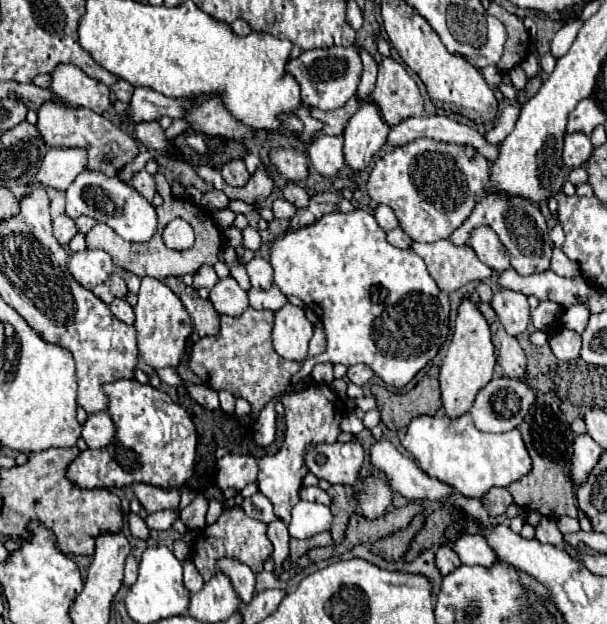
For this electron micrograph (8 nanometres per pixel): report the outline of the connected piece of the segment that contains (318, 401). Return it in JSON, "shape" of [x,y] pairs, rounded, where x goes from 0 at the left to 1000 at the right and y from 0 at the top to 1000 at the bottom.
{"shape":[[[509,615],[502,625],[496,628],[483,628],[479,635],[470,635],[466,641],[470,651],[470,705],[463,721],[453,731],[437,731],[427,737],[427,788],[433,795],[443,798],[443,804],[450,808],[450,821],[460,833],[466,833],[470,840],[479,830],[479,814],[486,811],[486,804],[493,804],[493,785],[499,779],[499,763],[509,756],[502,740],[499,740],[499,728],[506,728],[506,721],[512,721],[512,715],[526,712],[526,708],[552,708],[558,699],[558,676],[568,663],[568,647],[555,638],[555,631],[549,631],[549,625],[542,619],[529,619],[529,615]]]}

